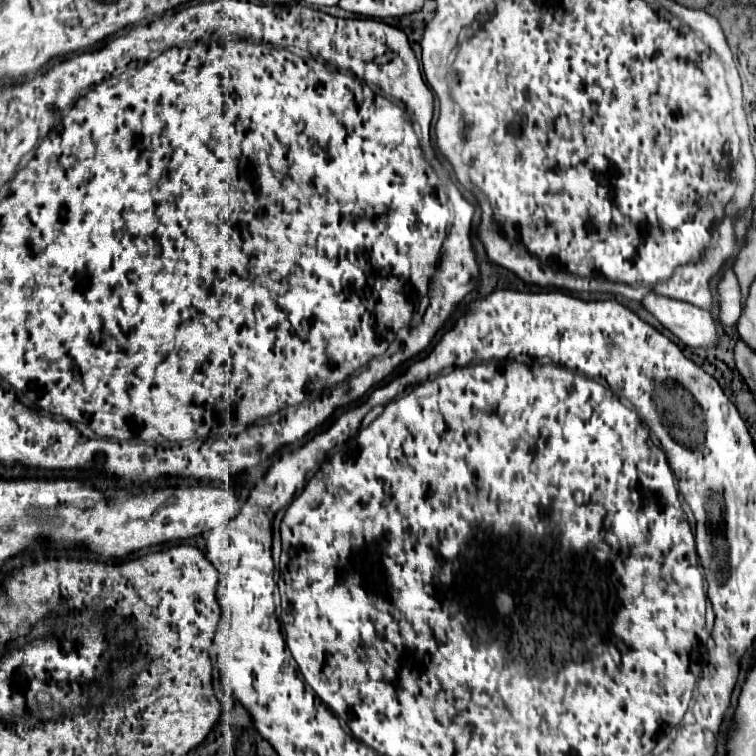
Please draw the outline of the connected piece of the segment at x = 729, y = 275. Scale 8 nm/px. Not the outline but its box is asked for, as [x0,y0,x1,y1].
[718,269,740,325]

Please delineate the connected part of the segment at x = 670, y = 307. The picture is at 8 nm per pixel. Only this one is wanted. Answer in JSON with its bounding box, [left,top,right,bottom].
[642,293,720,347]

